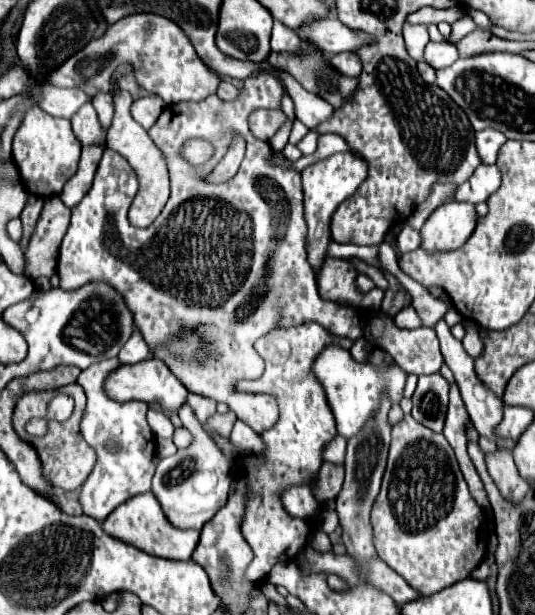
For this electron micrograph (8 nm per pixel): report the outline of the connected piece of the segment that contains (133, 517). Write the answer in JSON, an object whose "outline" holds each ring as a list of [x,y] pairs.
{"outline":[[[151,491],[119,505],[119,509],[115,509],[115,513],[111,513],[111,517],[107,517],[107,521],[103,521],[103,529],[109,535],[113,535],[125,543],[131,543],[145,553],[163,557],[163,559],[181,559],[181,561],[191,559],[191,553],[195,551],[197,541],[199,541],[197,529],[177,529],[169,523],[159,501],[155,499],[155,495]]]}

